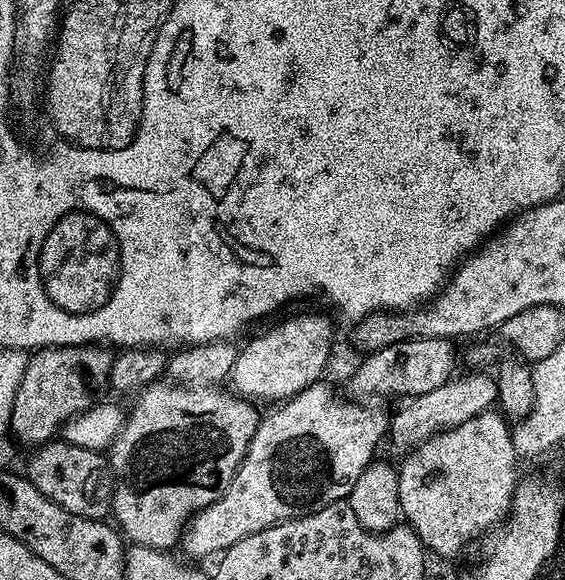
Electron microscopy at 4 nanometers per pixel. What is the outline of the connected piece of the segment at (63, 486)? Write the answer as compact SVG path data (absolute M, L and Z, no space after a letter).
M63 440L45 442L35 451L36 454L28 462L26 477L54 504L66 508L66 512L74 512L78 516L104 520L112 509L112 487L114 479L112 468L107 457L101 451L78 448Z

